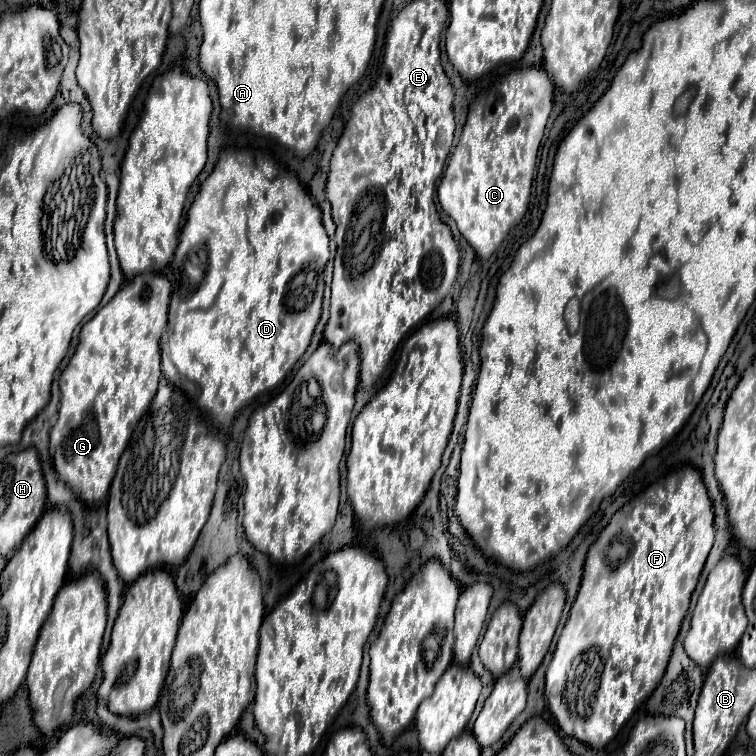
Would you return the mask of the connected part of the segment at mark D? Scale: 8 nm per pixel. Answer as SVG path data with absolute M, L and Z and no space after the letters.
M224 148L218 156L218 162L212 170L212 174L206 178L206 182L200 186L190 210L186 224L180 234L180 244L176 248L172 270L174 270L174 292L168 312L168 328L162 336L162 372L164 376L178 388L190 394L192 386L198 386L201 392L198 405L201 411L210 413L212 425L217 432L217 421L222 430L228 430L239 411L248 405L252 399L282 384L286 374L292 370L292 366L300 360L300 356L306 352L312 332L320 320L320 308L322 308L322 294L324 294L324 266L328 262L328 236L322 226L322 214L320 206L306 194L296 174L280 168L272 160L256 160L250 152L238 152L232 148Z

